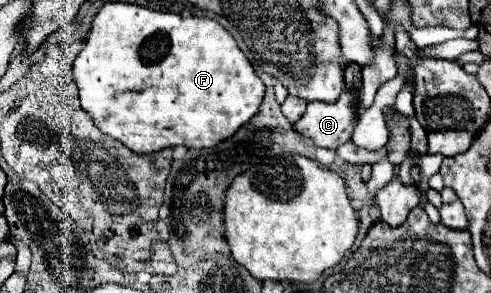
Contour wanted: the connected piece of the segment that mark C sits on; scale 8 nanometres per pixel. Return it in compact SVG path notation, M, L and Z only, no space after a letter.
M345 90L335 104L309 102L305 114L293 124L295 132L311 138L319 148L339 148L351 140L353 128L359 118L355 92Z

